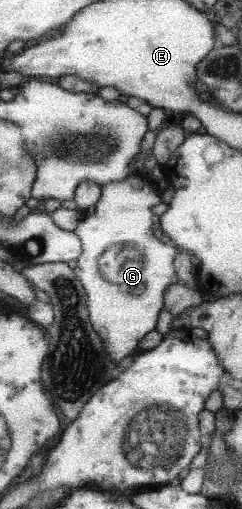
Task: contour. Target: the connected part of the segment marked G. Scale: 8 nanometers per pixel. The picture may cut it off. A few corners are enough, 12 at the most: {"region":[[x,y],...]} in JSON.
{"region":[[143,175],[73,230],[90,325],[120,367],[179,282]]}

